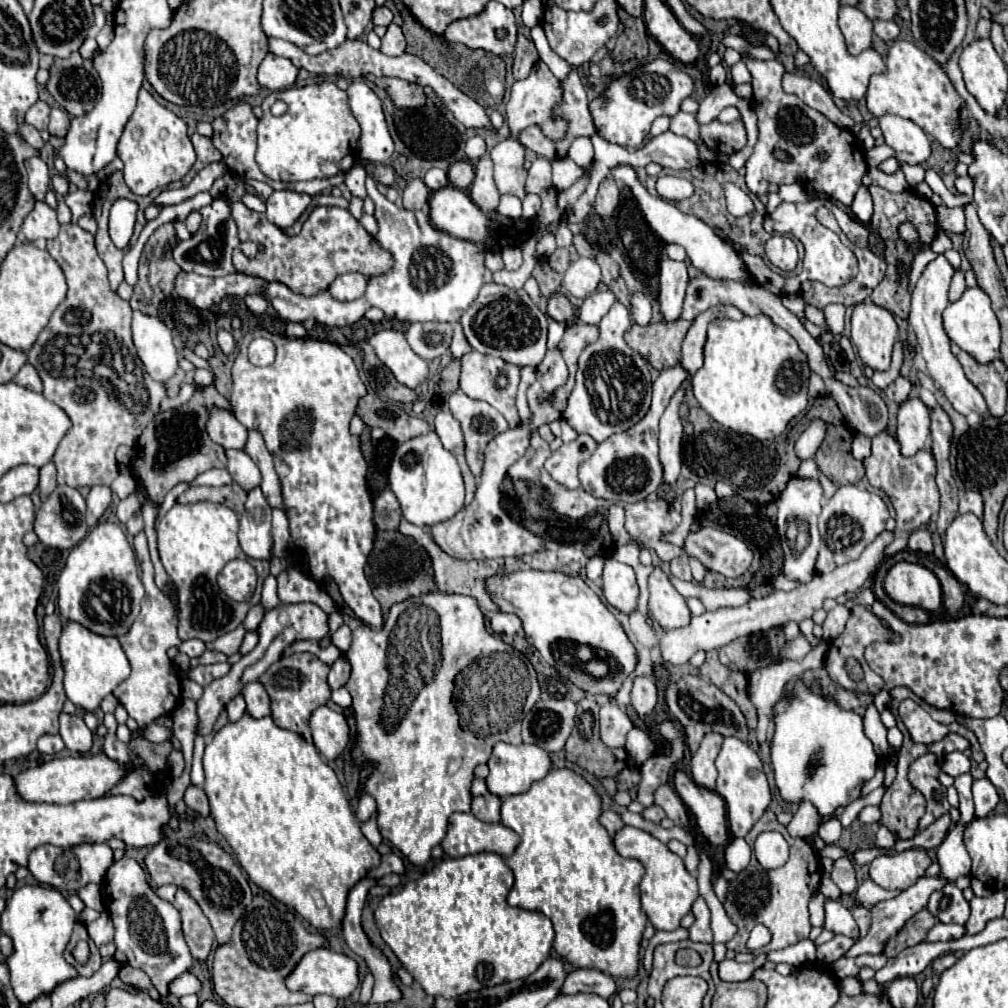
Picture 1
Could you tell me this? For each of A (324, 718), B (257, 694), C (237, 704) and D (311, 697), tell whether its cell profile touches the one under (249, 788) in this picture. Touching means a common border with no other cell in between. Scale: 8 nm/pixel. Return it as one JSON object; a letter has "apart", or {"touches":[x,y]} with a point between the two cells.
{"A":{"touches":[319,751]},"B":{"touches":[256,717]},"C":{"touches":[237,719]},"D":{"touches":[289,729]}}

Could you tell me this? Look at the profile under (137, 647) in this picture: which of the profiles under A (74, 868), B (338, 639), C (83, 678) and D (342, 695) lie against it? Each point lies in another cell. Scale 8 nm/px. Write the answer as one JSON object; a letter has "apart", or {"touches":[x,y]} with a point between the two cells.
{"A":"apart","B":"apart","C":{"touches":[128,662]},"D":"apart"}

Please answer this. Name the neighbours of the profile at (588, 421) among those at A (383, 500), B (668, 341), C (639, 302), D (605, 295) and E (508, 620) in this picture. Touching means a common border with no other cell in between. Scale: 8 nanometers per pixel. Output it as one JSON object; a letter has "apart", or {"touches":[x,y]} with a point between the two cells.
{"A":"apart","B":{"touches":[636,351]},"C":{"touches":[630,316]},"D":{"touches":[607,312]},"E":"apart"}

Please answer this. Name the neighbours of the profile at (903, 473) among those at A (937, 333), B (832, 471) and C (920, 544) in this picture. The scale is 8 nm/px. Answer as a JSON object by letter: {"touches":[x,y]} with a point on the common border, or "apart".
{"A":"apart","B":{"touches":[864,468]},"C":{"touches":[917,529]}}

